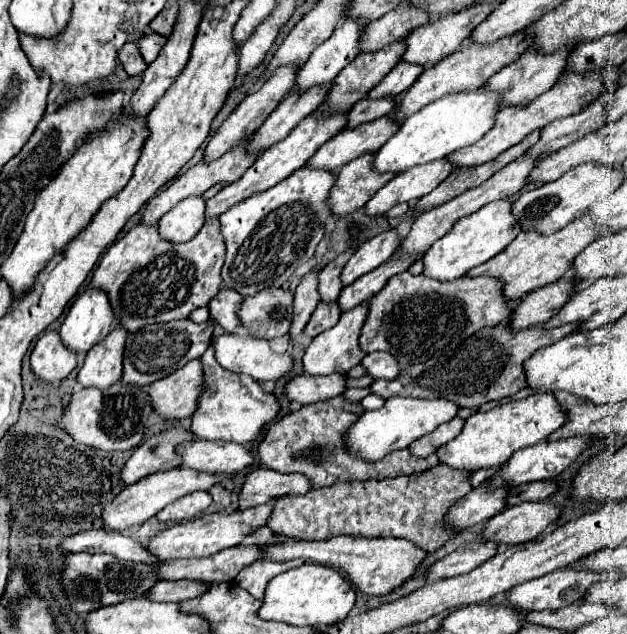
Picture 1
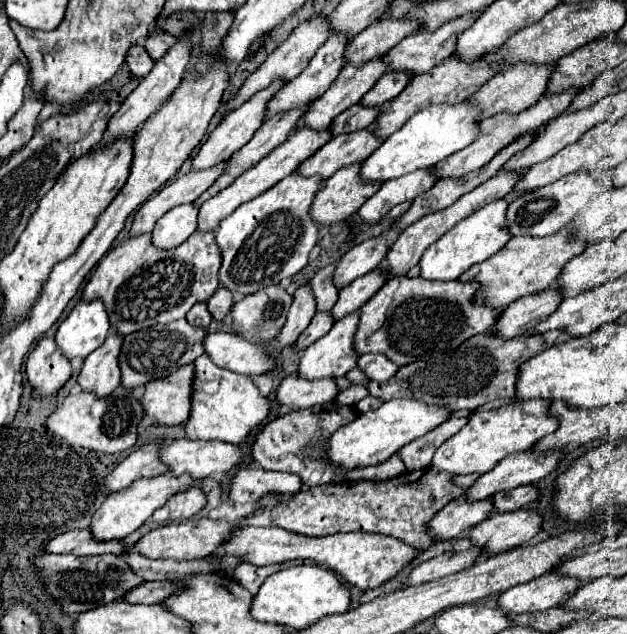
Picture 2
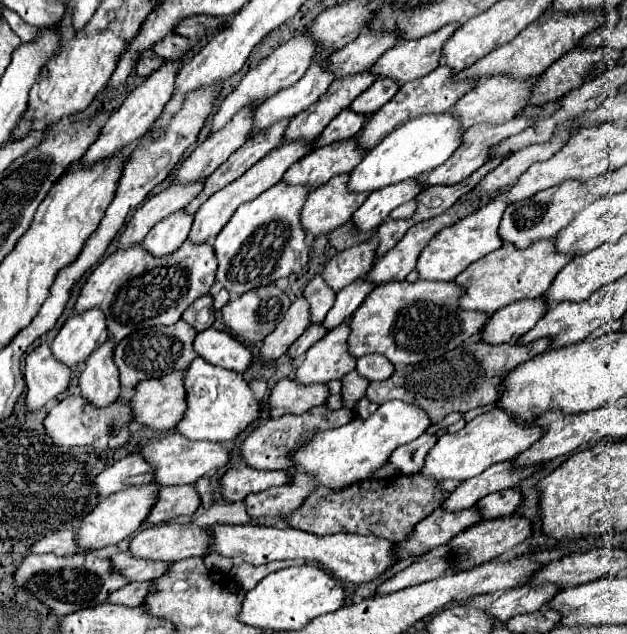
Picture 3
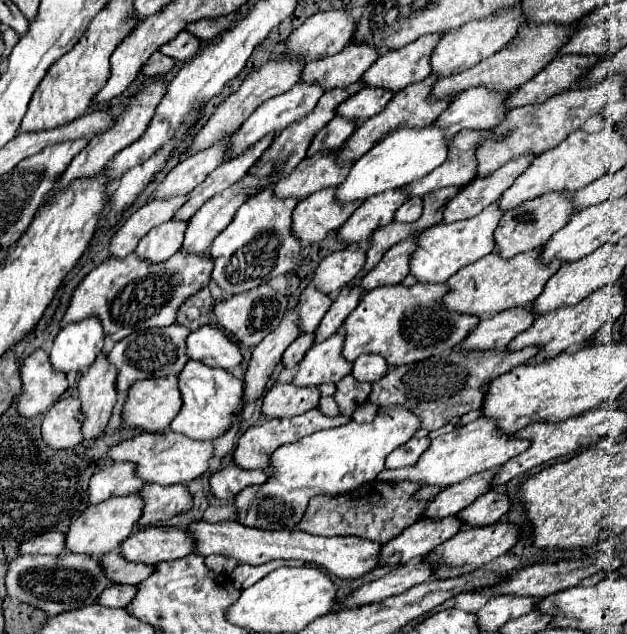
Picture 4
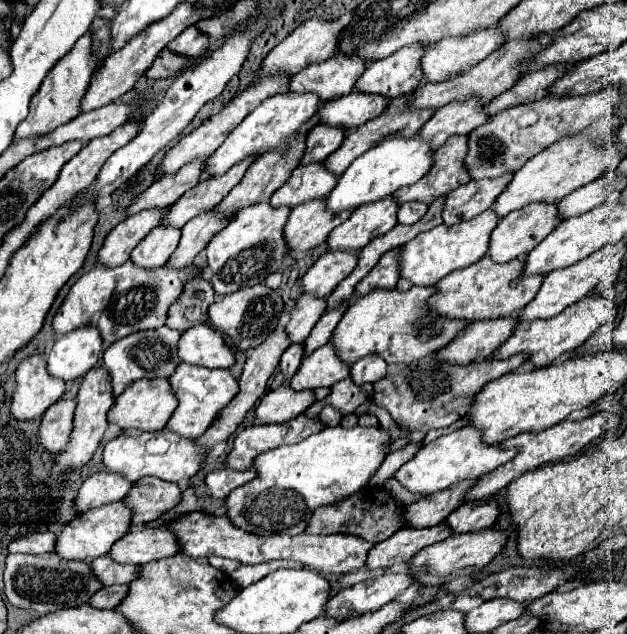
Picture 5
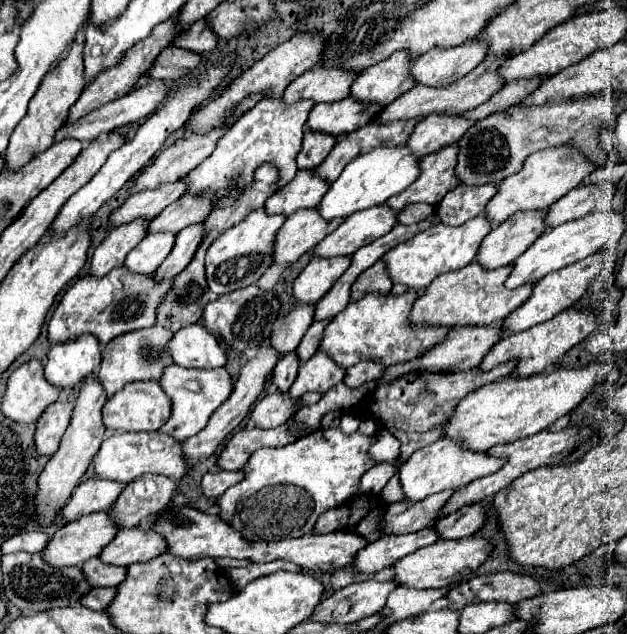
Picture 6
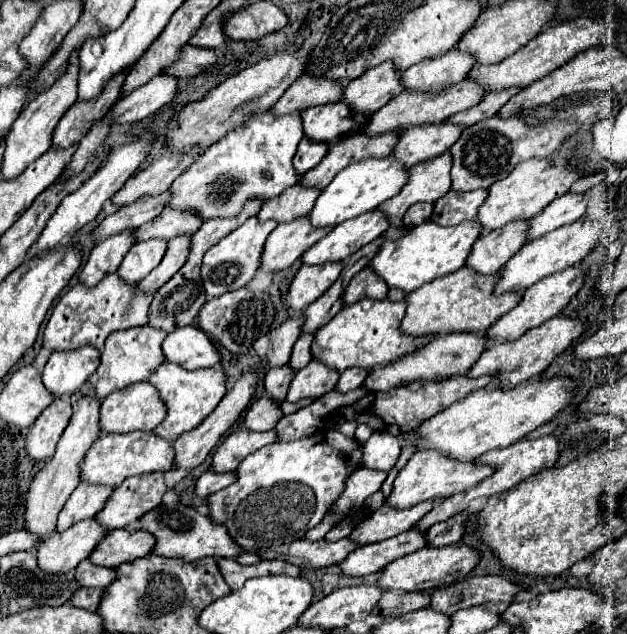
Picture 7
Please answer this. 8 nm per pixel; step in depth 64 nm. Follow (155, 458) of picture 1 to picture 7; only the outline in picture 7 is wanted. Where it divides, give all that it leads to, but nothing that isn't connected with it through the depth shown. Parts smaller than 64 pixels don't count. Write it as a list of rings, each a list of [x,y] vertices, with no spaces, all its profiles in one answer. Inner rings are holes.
[[[78,484],[78,488],[70,494],[68,502],[64,504],[62,512],[58,514],[56,532],[64,532],[72,524],[92,518],[100,508],[104,506],[104,500],[108,500],[112,488],[92,486],[92,484]]]

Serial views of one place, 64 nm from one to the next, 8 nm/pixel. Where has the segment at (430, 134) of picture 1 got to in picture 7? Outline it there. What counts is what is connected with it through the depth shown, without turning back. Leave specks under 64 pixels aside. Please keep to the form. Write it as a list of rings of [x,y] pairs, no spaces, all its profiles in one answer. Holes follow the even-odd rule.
[[[392,156],[386,158],[370,158],[364,162],[350,164],[342,172],[336,174],[336,178],[320,192],[312,212],[308,214],[308,220],[312,228],[334,228],[350,218],[356,218],[364,212],[376,210],[382,202],[392,198],[406,180],[406,168],[392,160]]]

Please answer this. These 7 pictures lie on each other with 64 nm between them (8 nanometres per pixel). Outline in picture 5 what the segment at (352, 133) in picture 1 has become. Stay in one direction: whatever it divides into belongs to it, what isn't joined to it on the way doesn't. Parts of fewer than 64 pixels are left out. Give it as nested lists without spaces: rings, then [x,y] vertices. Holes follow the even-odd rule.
[[[324,164],[298,166],[294,168],[288,182],[272,194],[270,206],[296,208],[298,204],[304,204],[310,200],[322,200],[324,196],[328,196],[328,192],[332,192],[332,188],[336,186],[336,180],[338,176],[324,172]]]

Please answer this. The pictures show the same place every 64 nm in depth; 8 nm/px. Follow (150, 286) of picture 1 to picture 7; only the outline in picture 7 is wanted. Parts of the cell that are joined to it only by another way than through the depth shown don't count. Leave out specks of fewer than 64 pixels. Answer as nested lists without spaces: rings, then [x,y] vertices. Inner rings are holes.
[[[108,274],[94,288],[84,288],[82,284],[76,284],[52,308],[52,314],[46,322],[42,346],[50,352],[54,350],[64,352],[72,348],[76,350],[82,346],[94,346],[102,350],[104,340],[108,338],[110,332],[132,328],[132,326],[144,326],[148,320],[150,302],[152,302],[152,294],[144,296],[144,292],[136,292],[134,286],[124,284],[116,274]]]

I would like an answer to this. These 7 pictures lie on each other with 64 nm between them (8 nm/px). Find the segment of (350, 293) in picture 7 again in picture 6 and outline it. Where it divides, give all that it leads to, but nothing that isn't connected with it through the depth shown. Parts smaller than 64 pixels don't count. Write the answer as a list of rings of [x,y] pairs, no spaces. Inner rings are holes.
[[[376,262],[374,266],[370,266],[368,270],[364,270],[356,282],[352,284],[352,292],[350,292],[350,302],[356,302],[360,298],[364,298],[370,292],[380,292],[380,294],[388,294],[392,288],[392,282],[388,280],[388,276],[384,276],[384,264]]]

